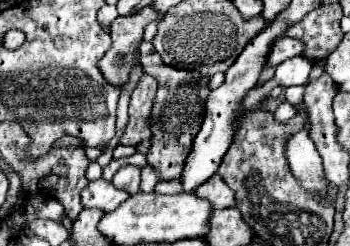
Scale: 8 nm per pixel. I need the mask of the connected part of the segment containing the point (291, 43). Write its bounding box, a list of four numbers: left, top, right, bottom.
[268,38,304,66]

